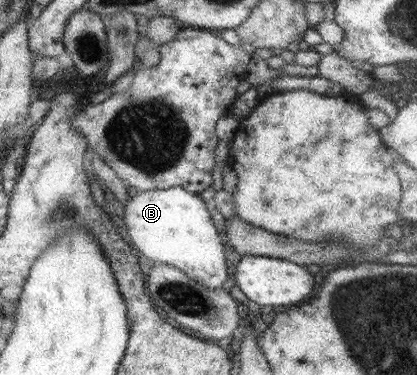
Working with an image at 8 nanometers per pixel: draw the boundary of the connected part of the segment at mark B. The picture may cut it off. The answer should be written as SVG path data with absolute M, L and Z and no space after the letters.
M179 186L151 189L151 191L137 190L127 199L125 206L123 205L123 221L127 229L127 236L131 238L133 246L141 252L143 257L151 259L153 263L175 267L187 278L212 289L212 291L229 284L221 236L211 222L208 204L203 202L198 194L189 193Z

